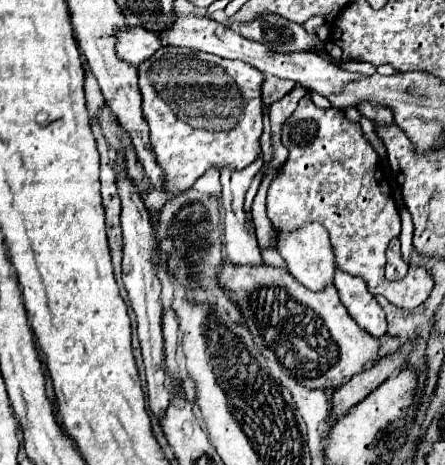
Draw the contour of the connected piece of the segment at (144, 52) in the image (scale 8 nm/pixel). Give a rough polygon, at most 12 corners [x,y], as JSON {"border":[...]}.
{"border":[[126,25],[116,31],[116,55],[138,65],[158,47],[158,37]]}

